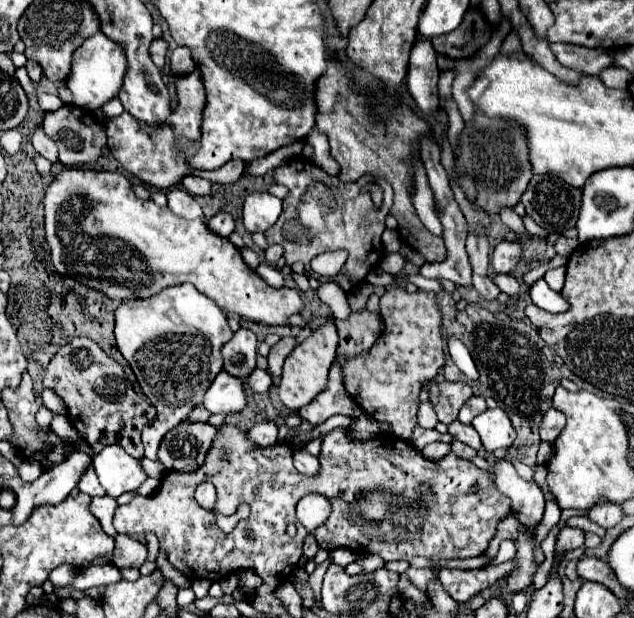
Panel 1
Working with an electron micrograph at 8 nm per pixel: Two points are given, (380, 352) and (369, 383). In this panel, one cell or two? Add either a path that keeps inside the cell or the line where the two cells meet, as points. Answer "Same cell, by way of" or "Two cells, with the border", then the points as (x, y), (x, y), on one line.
Same cell, by way of (374, 369)

